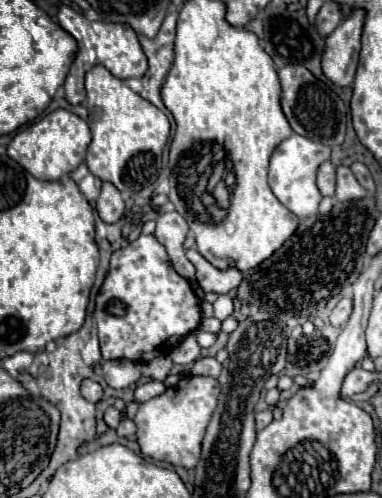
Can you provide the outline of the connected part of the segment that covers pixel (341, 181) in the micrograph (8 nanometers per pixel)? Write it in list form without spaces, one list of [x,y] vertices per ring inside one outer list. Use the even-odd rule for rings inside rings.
[[[336,167],[336,199],[338,201],[350,201],[350,199],[362,199],[366,195],[366,189],[356,181],[350,167]]]

